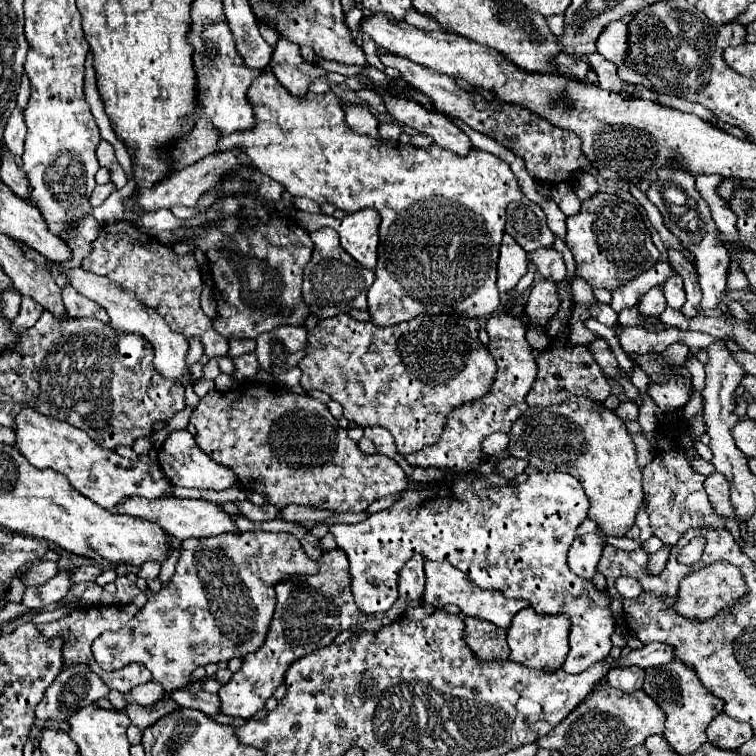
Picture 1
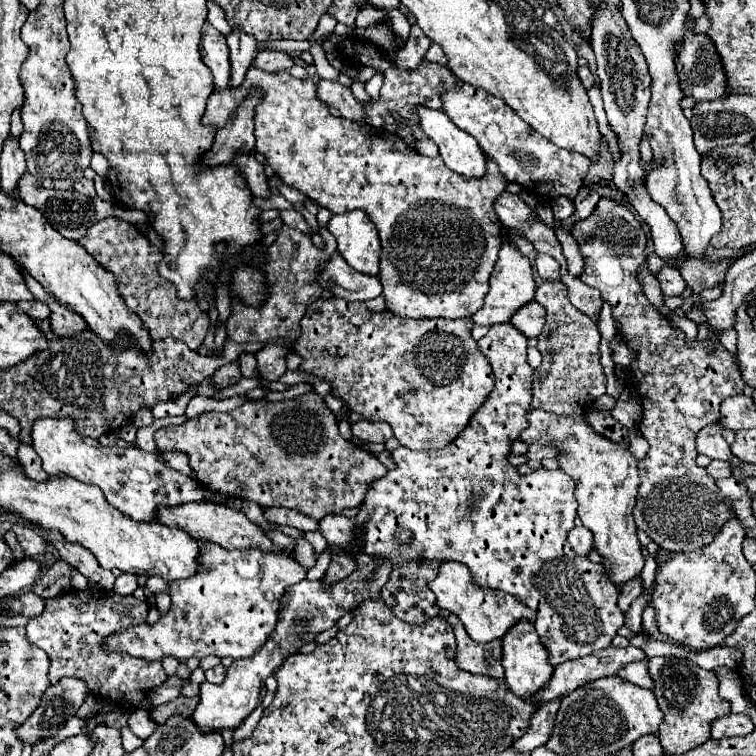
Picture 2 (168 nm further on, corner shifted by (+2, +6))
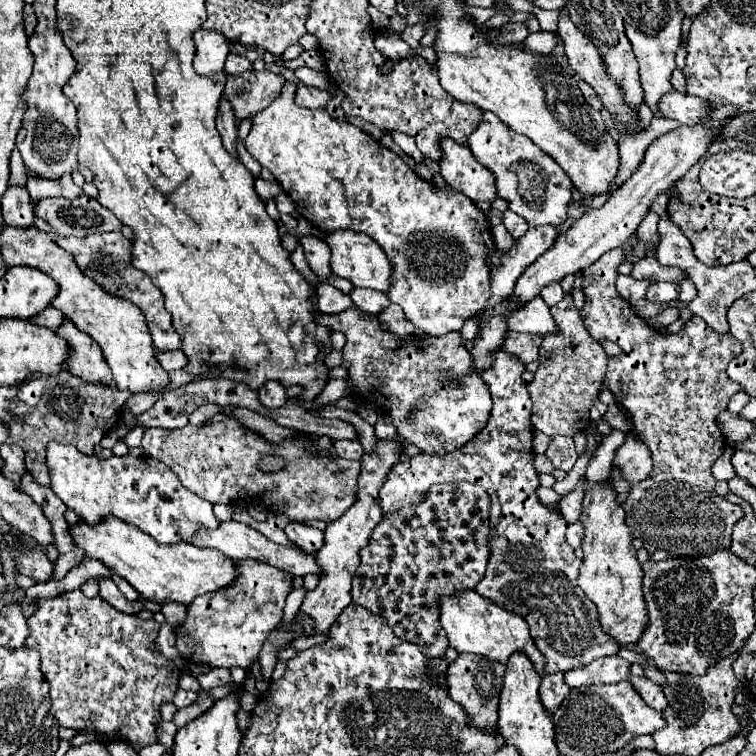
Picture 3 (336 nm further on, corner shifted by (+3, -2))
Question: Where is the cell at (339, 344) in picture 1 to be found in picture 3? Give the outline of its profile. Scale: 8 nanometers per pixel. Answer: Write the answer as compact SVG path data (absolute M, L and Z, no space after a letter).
M358 309L338 315L318 315L318 323L346 335L344 367L350 371L354 397L372 401L388 413L398 433L428 455L446 455L468 443L486 427L492 397L486 383L470 371L472 357L462 347L460 333L442 337L396 337L380 329L380 321Z

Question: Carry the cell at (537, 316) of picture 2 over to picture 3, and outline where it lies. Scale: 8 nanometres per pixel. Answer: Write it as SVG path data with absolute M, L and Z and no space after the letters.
M508 333L508 339L504 347L512 349L512 355L518 357L524 365L532 363L538 359L538 349L540 349L542 337L532 337L528 333Z

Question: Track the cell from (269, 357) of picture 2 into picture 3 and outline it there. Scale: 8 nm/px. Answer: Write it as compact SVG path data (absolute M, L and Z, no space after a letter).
M268 381L264 387L260 387L258 399L260 399L262 407L278 409L278 407L282 407L286 403L286 391L284 391L284 387L280 383Z

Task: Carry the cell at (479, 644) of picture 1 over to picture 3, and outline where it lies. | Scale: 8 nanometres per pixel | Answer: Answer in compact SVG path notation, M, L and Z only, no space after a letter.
M462 653L450 667L448 667L448 693L450 699L456 701L458 705L462 705L462 709L466 709L468 713L468 721L470 725L474 725L476 729L480 729L482 733L488 735L496 735L496 721L498 721L498 699L500 699L500 691L502 691L502 679L504 679L504 665L478 657L478 655L470 655L470 653Z

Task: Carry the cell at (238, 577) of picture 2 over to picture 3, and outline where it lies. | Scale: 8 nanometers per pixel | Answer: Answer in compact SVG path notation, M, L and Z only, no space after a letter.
M240 561L238 567L238 579L226 587L220 589L216 593L206 593L202 597L196 597L190 607L188 607L188 615L186 621L176 629L176 649L180 651L180 655L190 661L190 663L204 663L210 667L242 667L242 669L250 669L250 665L258 659L258 653L266 641L266 637L270 635L270 631L282 621L282 609L286 603L286 595L292 591L290 573L282 573L280 569L274 569L266 563L260 561Z

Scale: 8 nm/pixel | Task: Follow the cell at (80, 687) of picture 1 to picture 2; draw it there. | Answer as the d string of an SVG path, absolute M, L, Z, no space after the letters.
M63 677L43 693L35 713L15 729L21 741L35 743L53 737L89 697L87 683L77 677Z

